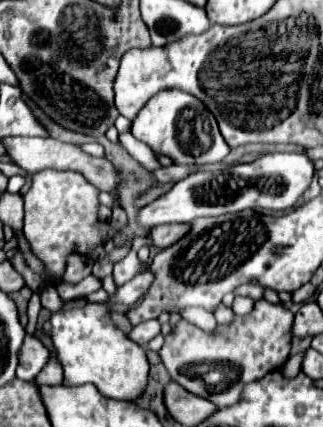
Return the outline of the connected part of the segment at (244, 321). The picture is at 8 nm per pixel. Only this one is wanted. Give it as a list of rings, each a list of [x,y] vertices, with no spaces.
[[[259,300],[251,314],[235,316],[229,326],[219,326],[215,336],[181,320],[177,328],[165,338],[159,356],[169,376],[195,396],[207,398],[219,408],[233,406],[241,400],[243,386],[261,380],[267,372],[281,368],[289,358],[293,312],[281,304]]]

